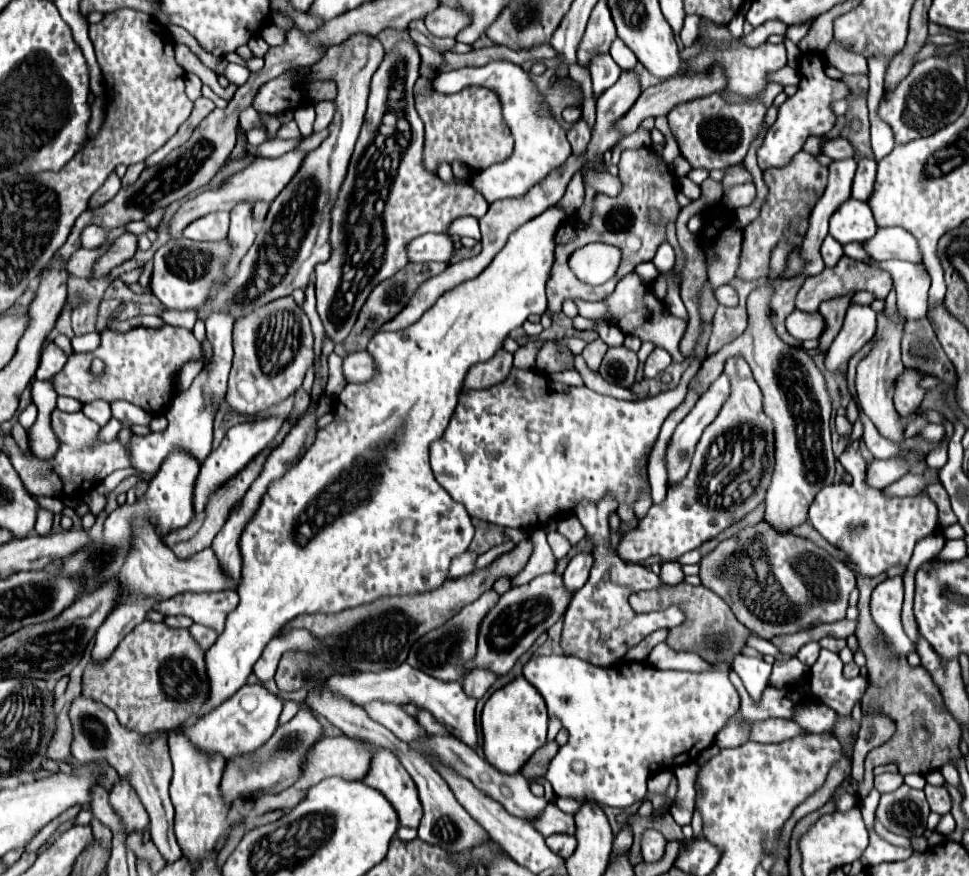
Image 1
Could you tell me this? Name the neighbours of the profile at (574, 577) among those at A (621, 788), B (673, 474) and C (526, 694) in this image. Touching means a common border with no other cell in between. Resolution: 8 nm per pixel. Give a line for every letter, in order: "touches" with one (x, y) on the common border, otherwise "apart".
A: apart
B: apart
C: apart

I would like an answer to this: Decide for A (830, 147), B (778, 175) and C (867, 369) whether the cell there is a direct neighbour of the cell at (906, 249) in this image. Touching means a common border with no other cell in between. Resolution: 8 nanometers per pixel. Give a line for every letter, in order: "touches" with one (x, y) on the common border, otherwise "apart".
A: apart
B: apart
C: apart

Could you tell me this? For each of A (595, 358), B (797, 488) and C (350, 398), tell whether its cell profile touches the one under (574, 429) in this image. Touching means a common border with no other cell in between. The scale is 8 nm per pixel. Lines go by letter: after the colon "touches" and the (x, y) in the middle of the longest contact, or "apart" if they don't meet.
A: apart
B: touches (694, 375)
C: touches (449, 493)

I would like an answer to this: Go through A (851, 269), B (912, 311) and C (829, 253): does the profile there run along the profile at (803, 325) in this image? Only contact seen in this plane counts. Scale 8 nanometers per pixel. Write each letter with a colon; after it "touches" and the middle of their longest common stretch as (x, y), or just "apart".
A: touches (806, 311)
B: apart
C: apart

